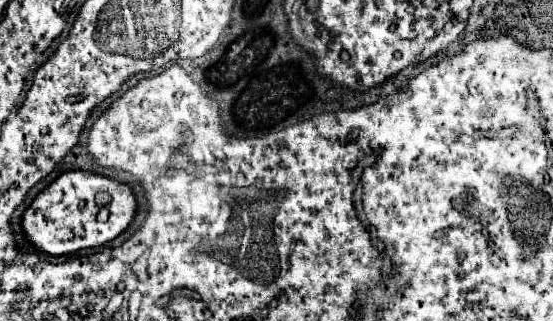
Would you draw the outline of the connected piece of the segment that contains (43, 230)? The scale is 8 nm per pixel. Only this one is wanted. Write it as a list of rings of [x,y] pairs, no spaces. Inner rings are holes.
[[[67,171],[51,181],[45,191],[41,191],[33,203],[25,209],[21,217],[21,231],[27,243],[47,255],[67,255],[79,249],[99,247],[123,233],[135,215],[135,197],[131,189],[123,183],[93,175],[87,171]],[[99,193],[111,195],[111,201],[105,205],[109,209],[109,219],[105,223],[97,221],[101,205],[97,203]]]

